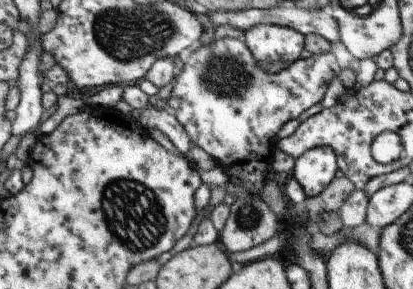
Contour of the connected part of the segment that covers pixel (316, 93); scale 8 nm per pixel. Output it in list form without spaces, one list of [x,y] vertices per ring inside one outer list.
[[[237,38],[211,40],[210,44],[200,46],[191,52],[189,59],[179,75],[175,74],[173,88],[167,101],[167,109],[175,120],[183,126],[187,138],[211,157],[227,177],[237,178],[237,185],[259,197],[265,176],[270,170],[271,154],[276,148],[277,130],[287,121],[296,119],[310,106],[319,103],[333,77],[339,75],[339,66],[331,53],[313,54],[308,58],[299,58],[277,74],[263,72],[256,66],[251,52],[244,42]]]

